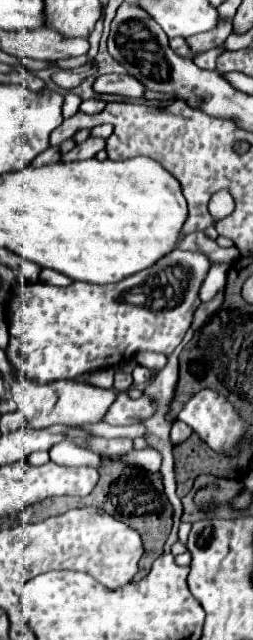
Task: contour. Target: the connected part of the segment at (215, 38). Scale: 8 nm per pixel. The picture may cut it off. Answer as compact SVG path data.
M219 18L219 26L215 30L209 30L209 32L203 32L203 34L195 34L191 38L187 38L189 46L195 50L195 52L207 52L211 48L217 48L225 42L225 38L231 34L231 20L223 20Z

